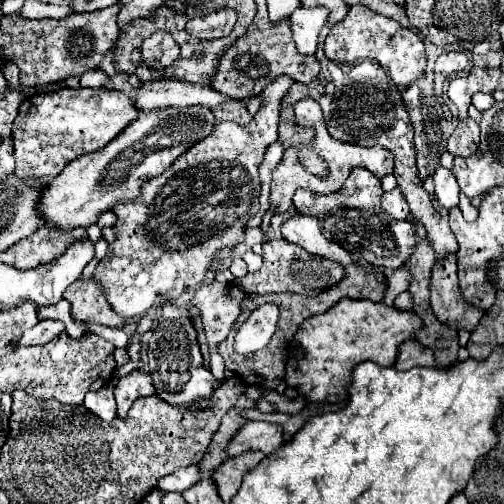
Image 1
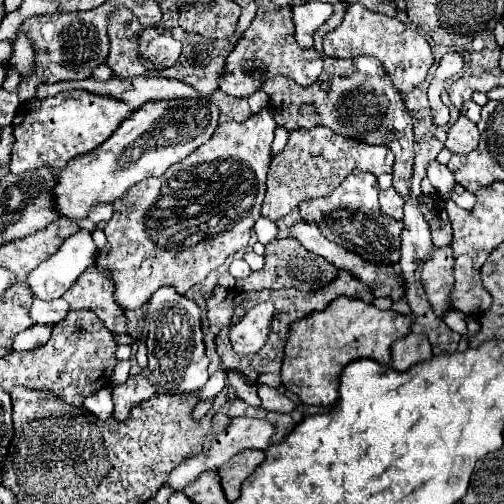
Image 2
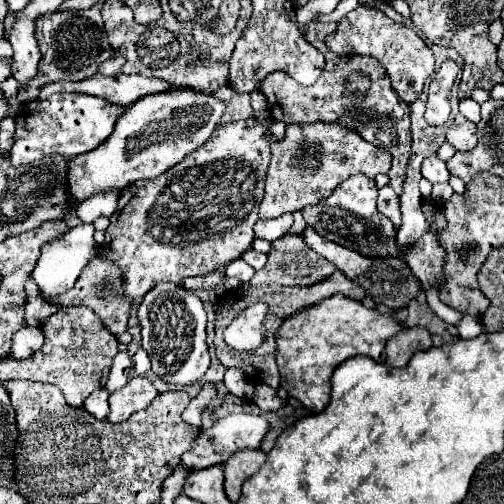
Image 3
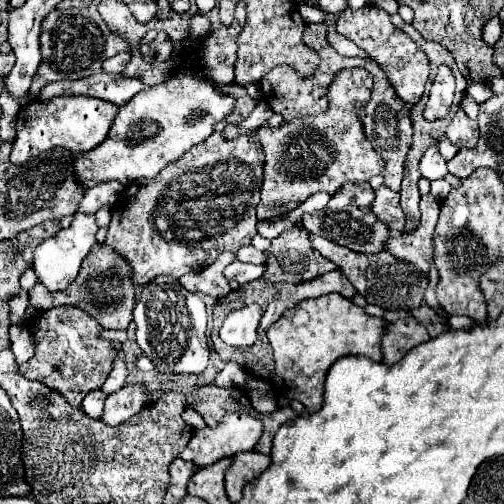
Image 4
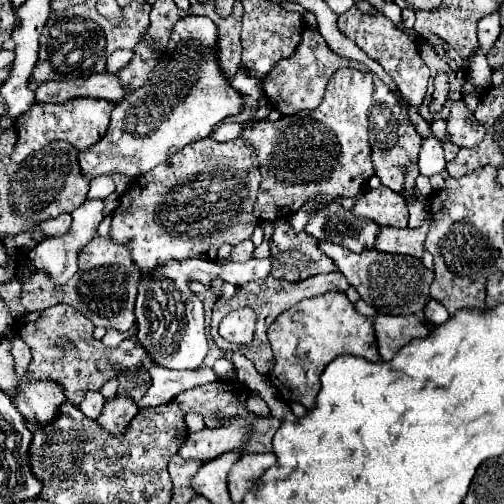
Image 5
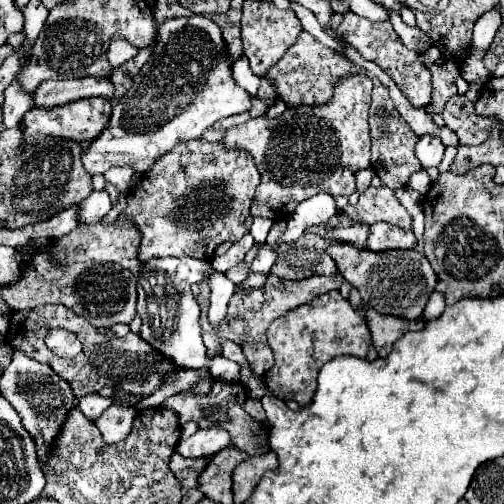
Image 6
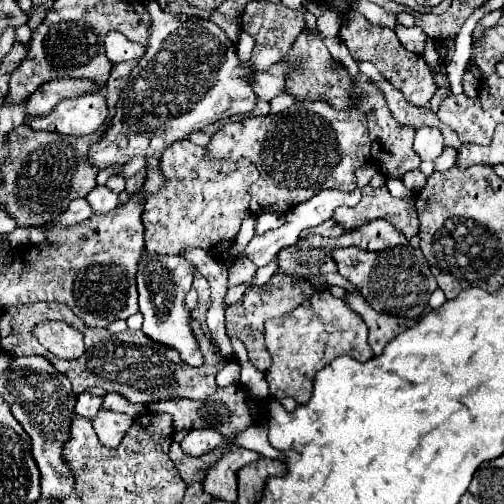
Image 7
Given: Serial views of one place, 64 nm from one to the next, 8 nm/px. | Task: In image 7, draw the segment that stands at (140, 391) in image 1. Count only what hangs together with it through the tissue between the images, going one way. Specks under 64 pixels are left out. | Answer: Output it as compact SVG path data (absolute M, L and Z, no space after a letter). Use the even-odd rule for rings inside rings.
M100 410L98 416L92 420L92 426L100 438L100 442L108 448L116 448L120 440L124 438L126 430L132 426L132 416L112 412L112 410Z

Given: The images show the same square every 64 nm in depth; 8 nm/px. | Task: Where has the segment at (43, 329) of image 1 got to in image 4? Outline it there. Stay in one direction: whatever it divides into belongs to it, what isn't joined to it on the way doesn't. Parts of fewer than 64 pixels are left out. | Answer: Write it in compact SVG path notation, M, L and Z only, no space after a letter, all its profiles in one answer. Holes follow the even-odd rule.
M24 324L12 326L10 340L12 340L12 352L14 352L18 364L24 364L34 356L34 340L32 340L32 332L28 326L24 326Z

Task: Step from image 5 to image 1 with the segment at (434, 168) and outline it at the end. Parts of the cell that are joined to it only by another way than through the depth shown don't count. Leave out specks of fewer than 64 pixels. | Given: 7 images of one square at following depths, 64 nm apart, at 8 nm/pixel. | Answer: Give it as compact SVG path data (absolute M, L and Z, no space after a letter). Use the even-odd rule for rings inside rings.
M440 166L440 168L436 168L436 172L434 172L434 184L436 184L436 198L438 198L438 202L446 208L446 210L452 210L452 208L456 208L458 206L458 196L460 196L460 188L458 188L458 184L456 184L456 178L454 178L454 174L448 170L448 168L444 168L444 166Z

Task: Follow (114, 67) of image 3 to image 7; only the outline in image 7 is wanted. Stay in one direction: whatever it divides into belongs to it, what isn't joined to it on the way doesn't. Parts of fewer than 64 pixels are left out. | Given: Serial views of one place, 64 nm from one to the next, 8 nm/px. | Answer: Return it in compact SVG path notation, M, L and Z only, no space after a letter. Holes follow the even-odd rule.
M110 32L104 38L104 48L106 48L106 56L112 64L120 64L120 62L126 62L126 60L138 60L146 52L144 46L130 42L128 38L124 38L118 32Z

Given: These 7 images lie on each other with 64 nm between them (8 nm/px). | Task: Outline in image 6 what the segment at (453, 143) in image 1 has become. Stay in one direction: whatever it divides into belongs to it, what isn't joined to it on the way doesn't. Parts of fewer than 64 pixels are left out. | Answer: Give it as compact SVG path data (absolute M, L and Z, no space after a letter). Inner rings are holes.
M454 96L448 100L442 118L446 126L456 132L458 142L466 146L476 146L486 142L494 126L492 118L482 118L474 112L474 104L466 96Z

